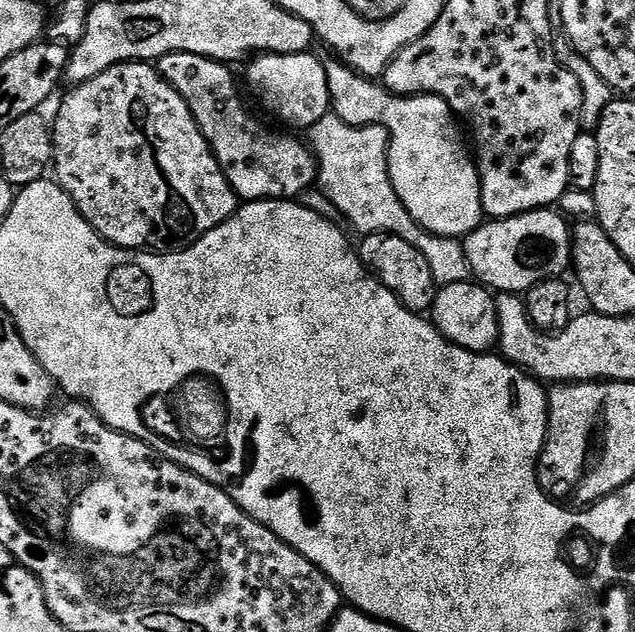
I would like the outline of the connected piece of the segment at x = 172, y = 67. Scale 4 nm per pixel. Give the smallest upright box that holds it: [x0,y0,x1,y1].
[155,52,317,201]

